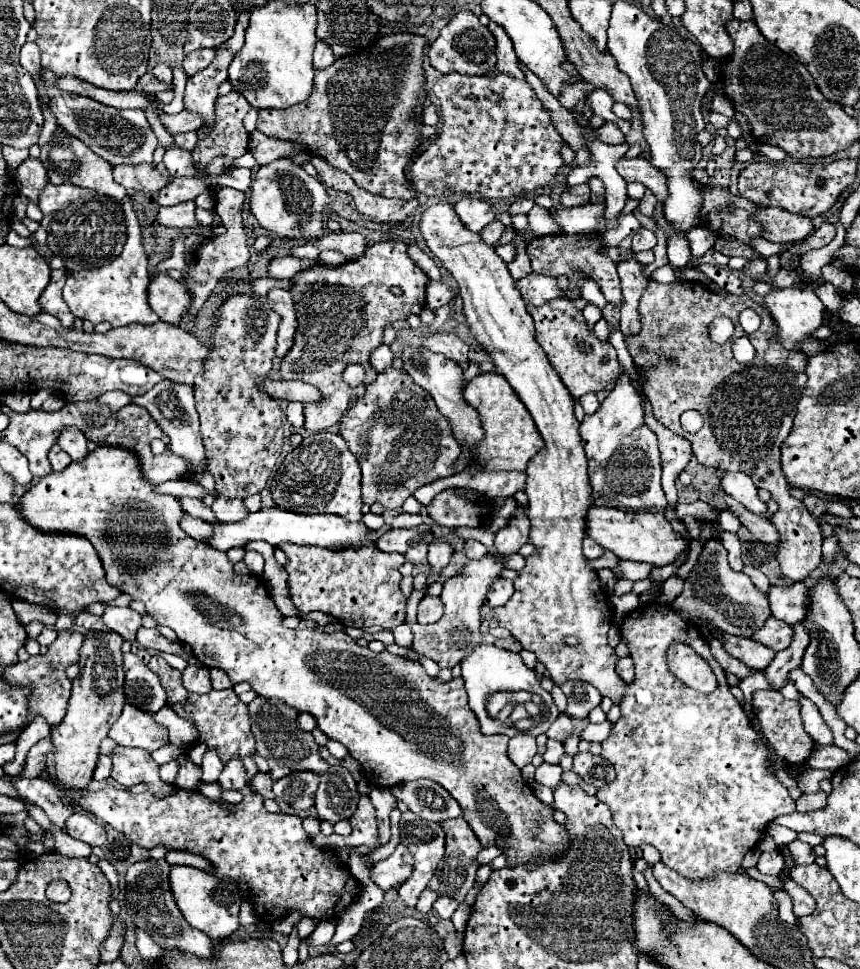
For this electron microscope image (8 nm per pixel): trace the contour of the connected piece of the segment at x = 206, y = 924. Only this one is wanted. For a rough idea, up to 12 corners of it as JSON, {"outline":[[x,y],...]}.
{"outline":[[172,865],[184,919],[214,941],[238,929],[242,895],[202,869]]}

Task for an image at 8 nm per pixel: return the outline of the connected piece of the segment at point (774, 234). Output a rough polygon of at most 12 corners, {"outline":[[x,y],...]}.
{"outline":[[774,207],[756,219],[766,239],[794,243],[814,231],[810,219]]}

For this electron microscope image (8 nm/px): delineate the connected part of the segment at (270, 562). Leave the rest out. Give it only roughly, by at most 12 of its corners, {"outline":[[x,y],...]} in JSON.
{"outline":[[249,542],[247,551],[265,559],[262,579],[284,617],[298,615],[288,599],[288,573],[276,563],[273,546]]}

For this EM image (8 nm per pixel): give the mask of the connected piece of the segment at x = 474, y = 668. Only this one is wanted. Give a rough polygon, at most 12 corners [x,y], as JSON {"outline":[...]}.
{"outline":[[478,645],[462,659],[470,709],[484,735],[519,730],[486,713],[498,691],[538,693],[560,715],[518,653]]}

